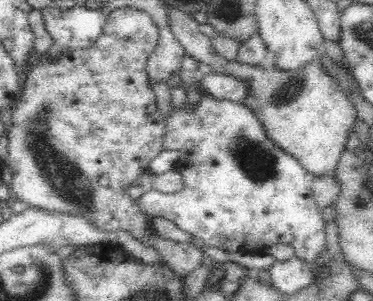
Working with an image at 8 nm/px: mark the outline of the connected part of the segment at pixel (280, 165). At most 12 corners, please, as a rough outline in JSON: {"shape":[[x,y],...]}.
{"shape":[[200,93],[163,150],[183,190],[136,199],[211,248],[316,268],[314,177],[247,106]]}

